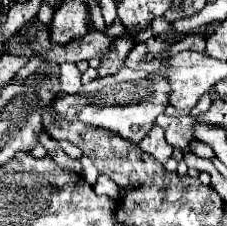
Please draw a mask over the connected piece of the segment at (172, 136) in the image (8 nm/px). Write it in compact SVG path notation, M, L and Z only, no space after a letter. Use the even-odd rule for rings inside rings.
M158 116L156 118L156 124L164 130L166 134L166 142L172 146L172 148L180 148L184 150L192 138L192 124L194 120L190 116Z

